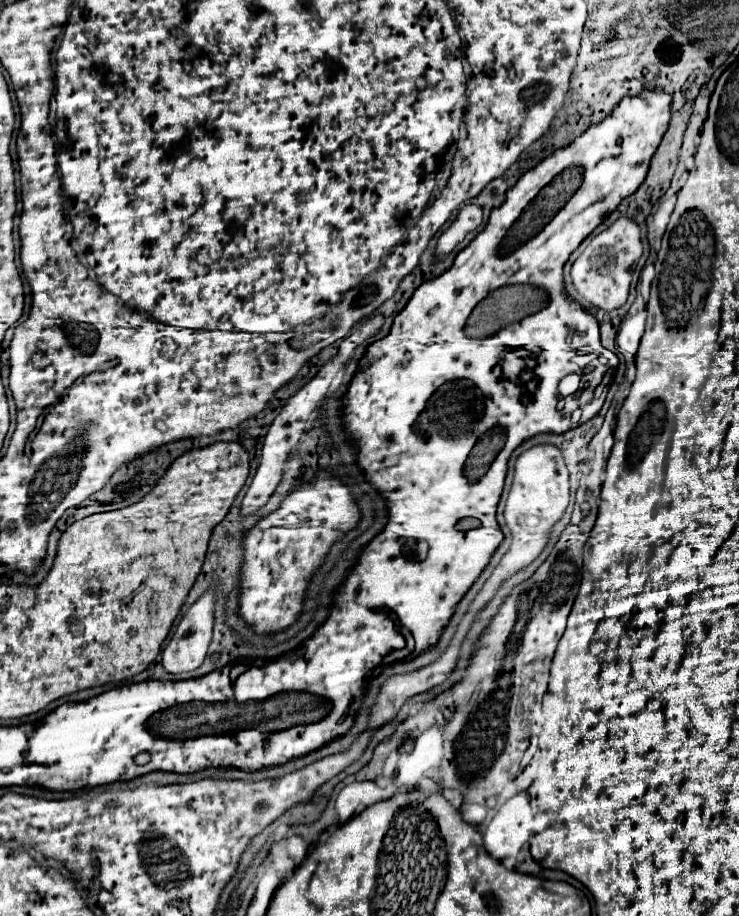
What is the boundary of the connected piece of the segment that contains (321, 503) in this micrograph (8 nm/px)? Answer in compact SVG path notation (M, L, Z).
M317 477L315 485L295 489L279 509L275 509L269 517L261 519L245 537L245 563L241 569L241 617L255 627L257 633L273 633L289 627L297 615L301 613L301 601L305 595L305 587L313 571L321 565L325 553L345 531L353 529L359 521L359 511L347 487L331 477Z

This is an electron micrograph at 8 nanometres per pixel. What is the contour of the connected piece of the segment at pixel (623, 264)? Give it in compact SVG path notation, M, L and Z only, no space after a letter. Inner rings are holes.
M621 217L609 229L601 231L591 239L587 249L579 255L579 259L571 267L571 279L581 297L585 297L591 305L603 311L621 309L629 295L629 283L633 269L643 253L641 233L633 219Z

